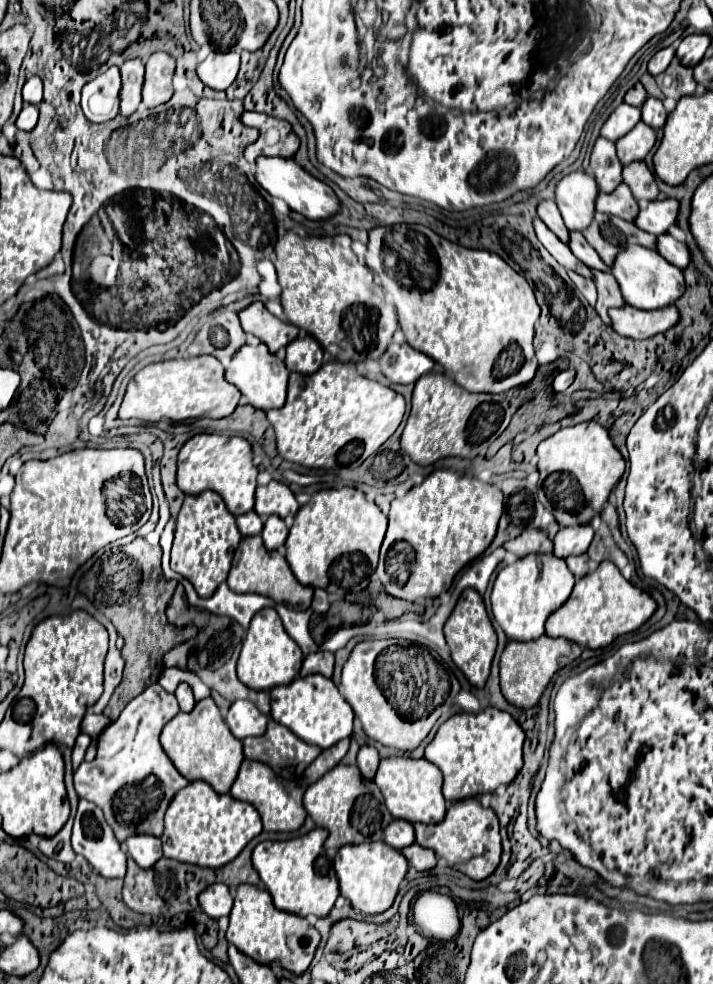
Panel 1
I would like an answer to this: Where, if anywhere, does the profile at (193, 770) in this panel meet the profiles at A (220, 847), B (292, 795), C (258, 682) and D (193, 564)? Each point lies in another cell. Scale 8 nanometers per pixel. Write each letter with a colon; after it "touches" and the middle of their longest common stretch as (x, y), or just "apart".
A: touches (210, 786)
B: touches (236, 776)
C: apart
D: apart

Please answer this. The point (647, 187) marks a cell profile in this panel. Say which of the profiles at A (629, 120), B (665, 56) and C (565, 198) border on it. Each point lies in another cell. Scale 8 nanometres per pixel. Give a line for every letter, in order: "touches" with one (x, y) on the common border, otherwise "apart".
A: apart
B: apart
C: apart

